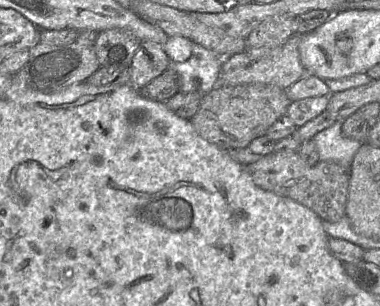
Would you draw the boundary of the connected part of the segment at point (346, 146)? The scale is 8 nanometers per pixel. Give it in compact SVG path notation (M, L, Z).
M336 121L313 138L320 160L334 162L350 170L354 156L363 143L345 138L342 125L343 121Z

